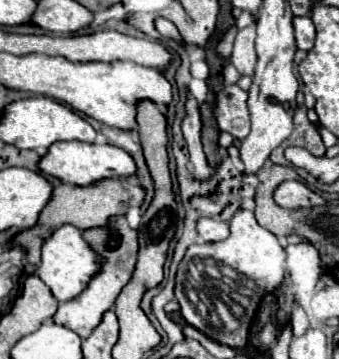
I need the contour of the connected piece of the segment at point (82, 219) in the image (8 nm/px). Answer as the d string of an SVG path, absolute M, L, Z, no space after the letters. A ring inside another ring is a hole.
M131 178L127 180L127 184L119 184L119 182L93 182L93 186L73 186L73 202L71 202L71 186L67 184L57 184L53 186L53 198L45 204L45 210L41 210L41 218L37 220L37 224L29 230L21 230L13 242L17 246L21 246L29 258L31 264L39 264L39 250L41 250L41 244L43 240L57 228L57 226L63 226L63 224L73 224L77 226L79 230L87 230L87 228L93 228L93 226L105 226L107 218L113 216L113 214L119 214L123 210L127 210L132 206L141 206L143 202L143 190L139 186L139 180Z

